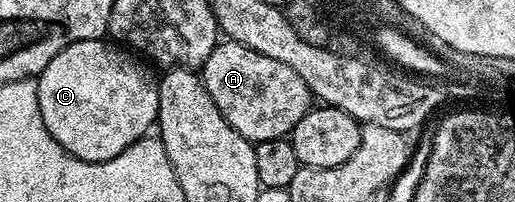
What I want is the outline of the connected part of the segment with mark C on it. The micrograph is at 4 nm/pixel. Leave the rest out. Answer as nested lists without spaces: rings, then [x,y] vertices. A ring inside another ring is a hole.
[[[104,38],[98,40],[75,40],[74,43],[67,44],[40,72],[36,80],[36,93],[38,94],[38,110],[42,114],[42,122],[49,134],[58,142],[58,146],[62,146],[74,158],[82,158],[91,164],[118,158],[118,154],[122,154],[122,150],[129,148],[135,140],[143,140],[145,136],[149,135],[151,128],[148,127],[151,124],[153,127],[157,123],[156,115],[158,114],[158,90],[160,85],[157,77],[155,75],[152,77],[135,59],[140,61],[135,55],[125,51],[123,47],[117,46]]]

